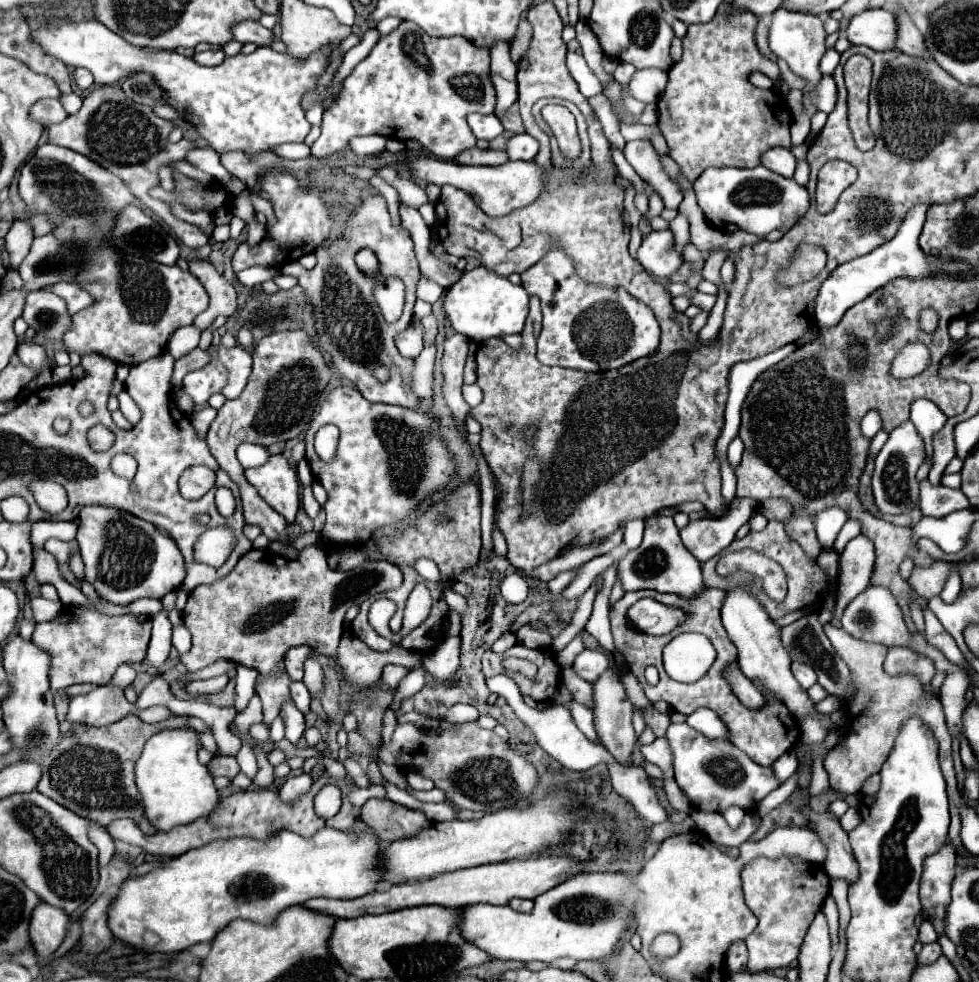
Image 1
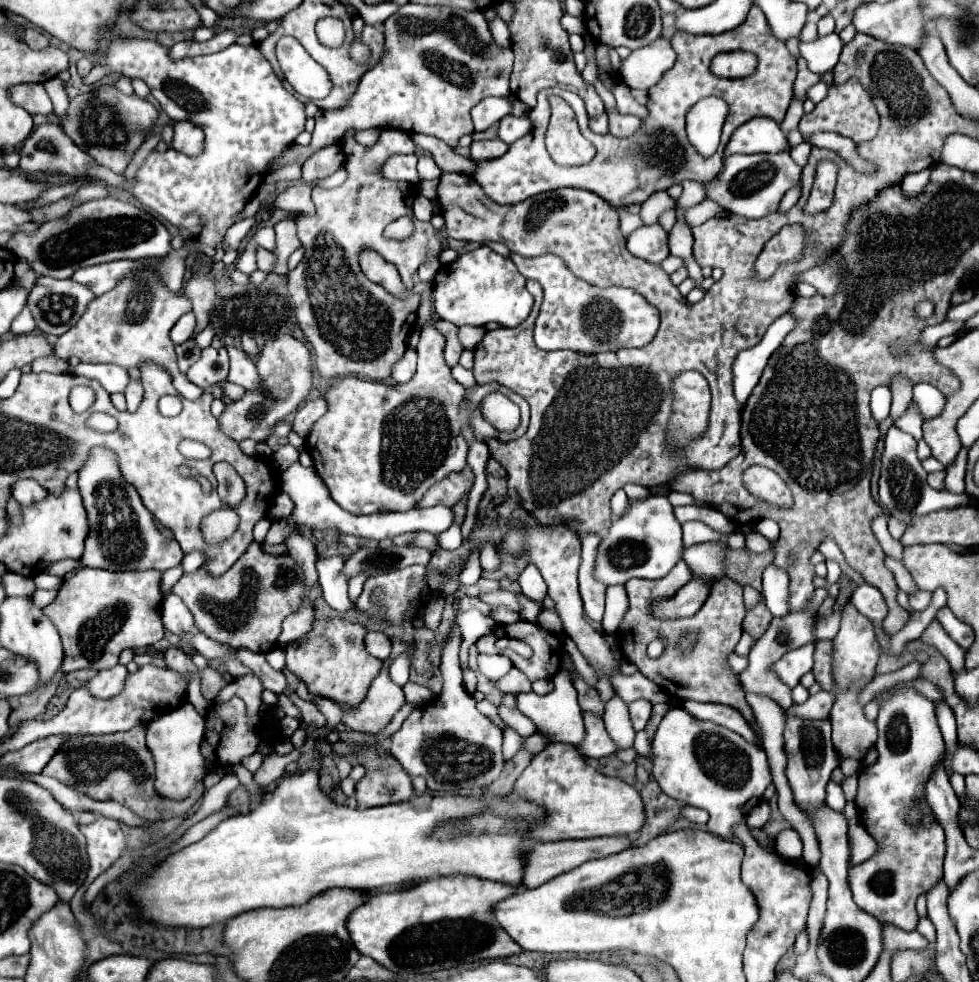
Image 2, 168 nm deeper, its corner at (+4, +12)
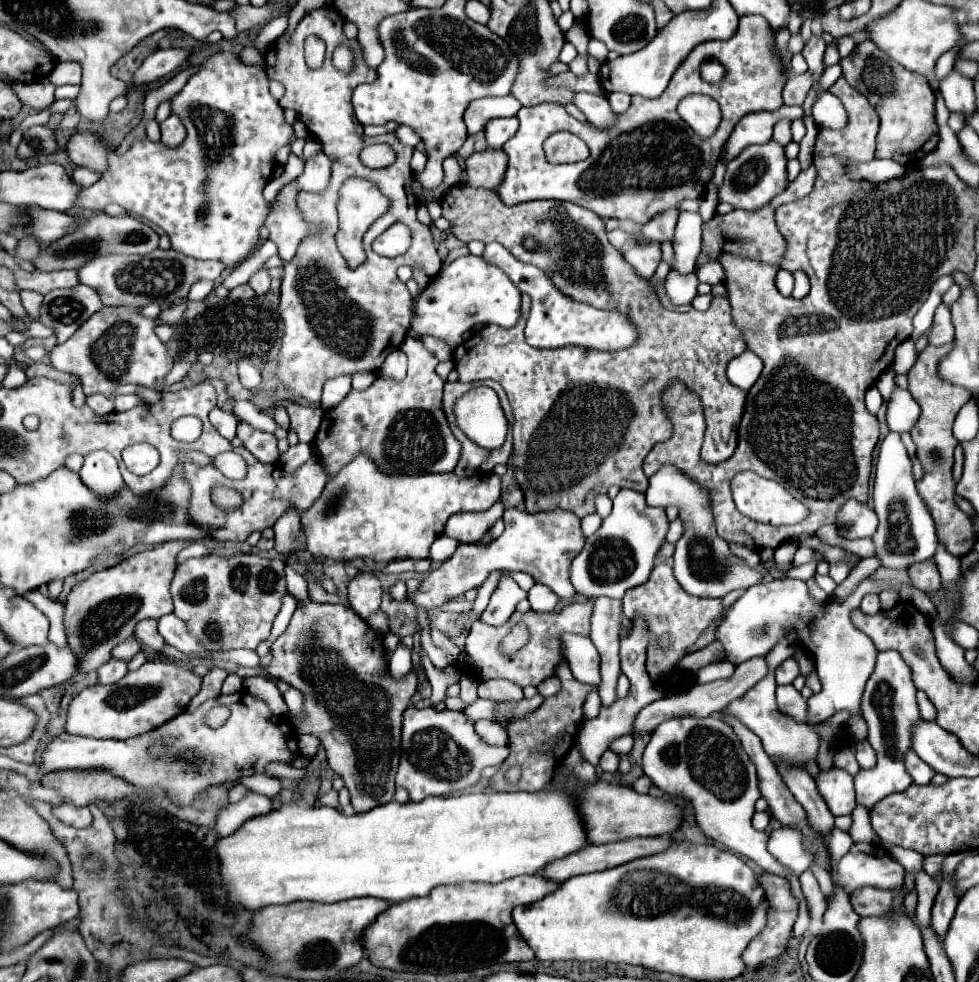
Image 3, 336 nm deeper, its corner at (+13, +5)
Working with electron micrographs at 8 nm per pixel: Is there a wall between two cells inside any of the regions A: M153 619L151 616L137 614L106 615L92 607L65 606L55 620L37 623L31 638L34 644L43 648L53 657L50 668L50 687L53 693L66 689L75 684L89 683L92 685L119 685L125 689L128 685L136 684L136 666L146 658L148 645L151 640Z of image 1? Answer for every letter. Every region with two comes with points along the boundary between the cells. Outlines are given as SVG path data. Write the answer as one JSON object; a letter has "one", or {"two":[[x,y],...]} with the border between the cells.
{"A":{"two":[[134,664],[130,662],[123,663],[113,673],[111,682]]}}

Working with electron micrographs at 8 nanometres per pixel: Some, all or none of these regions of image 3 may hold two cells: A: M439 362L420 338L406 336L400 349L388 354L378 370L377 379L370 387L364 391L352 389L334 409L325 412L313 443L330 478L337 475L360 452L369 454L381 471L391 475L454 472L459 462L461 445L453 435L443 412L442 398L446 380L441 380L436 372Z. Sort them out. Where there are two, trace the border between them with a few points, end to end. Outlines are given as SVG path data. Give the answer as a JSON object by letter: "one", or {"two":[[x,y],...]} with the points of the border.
{"A":{"two":[[400,349],[407,358],[407,370],[402,379],[397,380],[389,376],[378,376]]}}

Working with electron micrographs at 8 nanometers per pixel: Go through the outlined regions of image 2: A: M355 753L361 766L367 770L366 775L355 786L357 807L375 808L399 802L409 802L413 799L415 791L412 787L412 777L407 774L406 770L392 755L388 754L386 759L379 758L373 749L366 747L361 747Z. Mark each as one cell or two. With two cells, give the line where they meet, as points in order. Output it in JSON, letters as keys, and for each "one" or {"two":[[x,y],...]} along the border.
{"A":"one"}

